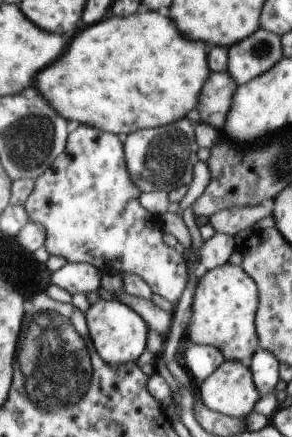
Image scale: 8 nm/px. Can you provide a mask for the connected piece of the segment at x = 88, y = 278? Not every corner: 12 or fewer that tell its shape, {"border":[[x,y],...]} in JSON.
{"border":[[67,262],[51,275],[69,294],[100,288],[101,273],[87,262]]}

